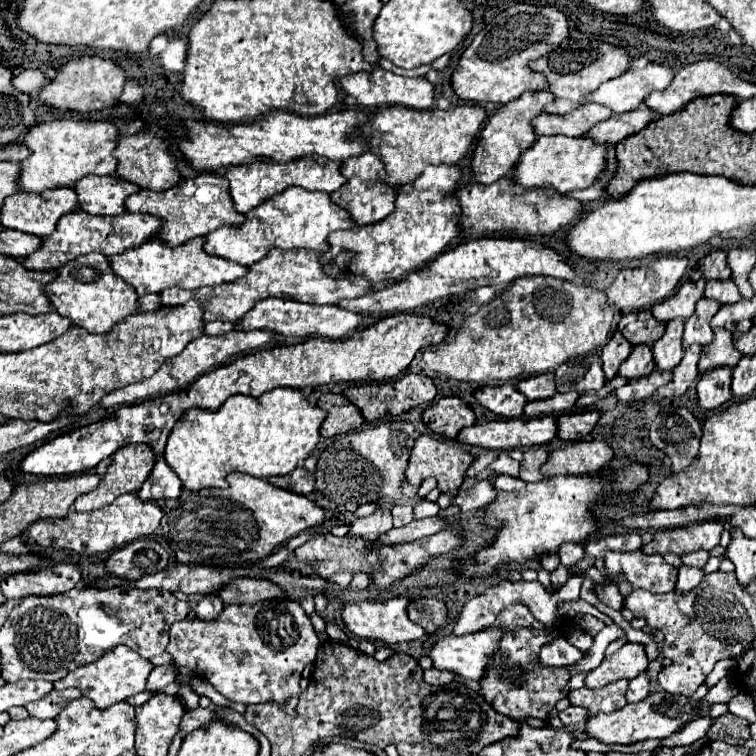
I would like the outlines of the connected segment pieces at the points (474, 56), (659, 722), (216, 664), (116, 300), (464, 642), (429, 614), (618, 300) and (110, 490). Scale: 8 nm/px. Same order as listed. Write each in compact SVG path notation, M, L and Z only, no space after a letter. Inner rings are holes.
M515 3L493 17L493 21L481 29L471 45L463 51L457 69L451 75L451 87L459 99L475 101L475 103L507 103L511 99L517 99L523 91L541 91L547 89L547 81L541 73L535 73L527 67L531 59L539 59L559 47L563 41L569 39L569 19L557 9L557 7L537 7L531 3Z
M649 693L643 701L639 703L627 703L623 709L607 713L607 715L597 715L595 719L587 719L587 735L595 737L607 745L619 743L619 745L629 745L629 743L637 743L643 739L663 739L673 735L675 731L679 731L681 725L689 723L695 717L719 717L727 713L725 705L709 705L709 703L699 703L699 701L691 701L685 695L673 695L671 693Z
M273 599L273 601L255 603L255 605L239 605L239 603L225 605L223 613L211 621L193 619L193 621L173 623L169 637L171 639L167 645L167 653L173 657L175 667L187 667L197 677L207 679L229 701L243 703L243 705L275 701L287 713L295 711L295 703L301 693L299 689L301 673L307 665L315 661L317 647L319 647L319 637L309 617L301 609L301 605L291 599ZM287 697L291 697L291 701L285 705Z
M99 253L81 255L59 267L57 277L47 283L43 291L59 315L71 319L73 325L83 327L89 333L107 333L119 319L139 313L137 295L131 291L131 285L119 279L119 275L111 271L107 257Z
M483 629L467 635L441 637L429 657L439 671L451 671L465 679L479 681L487 663L493 659L493 651L499 645L503 629Z
M411 599L407 607L407 615L413 623L421 625L425 633L435 633L447 621L447 607L437 599Z
M661 255L657 259L653 259L649 265L639 267L639 269L623 269L617 279L613 281L613 285L609 289L605 289L605 295L609 299L611 305L615 305L619 311L641 311L641 309L649 309L657 303L661 303L663 299L671 297L679 285L679 279L683 277L687 267L687 257L673 257L673 255Z
M129 443L113 455L113 463L101 477L97 489L77 497L75 511L93 511L109 505L123 493L135 493L141 489L155 465L155 455L149 445Z

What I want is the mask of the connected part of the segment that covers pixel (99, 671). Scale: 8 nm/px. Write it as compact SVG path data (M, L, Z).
M117 645L115 649L101 655L101 659L97 659L89 665L77 667L75 671L69 671L63 679L55 681L53 685L55 685L55 689L75 687L81 691L83 697L89 697L97 709L107 709L119 701L125 701L127 697L131 697L135 693L141 693L145 689L151 669L153 669L153 665L147 659L143 659L139 653L135 653L133 649L129 649L125 645Z

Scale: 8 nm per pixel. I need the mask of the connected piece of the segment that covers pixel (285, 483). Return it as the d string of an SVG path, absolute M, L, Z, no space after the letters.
M297 467L293 473L283 475L283 477L269 477L267 481L275 487L281 487L299 495L309 495L315 491L315 479L305 467Z

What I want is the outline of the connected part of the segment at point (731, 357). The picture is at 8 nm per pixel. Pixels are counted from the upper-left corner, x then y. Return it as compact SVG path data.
M713 329L715 331L715 339L711 341L711 345L703 347L701 359L699 359L699 371L709 371L713 367L735 367L737 361L741 359L741 353L735 349L733 345L733 335L727 329Z

